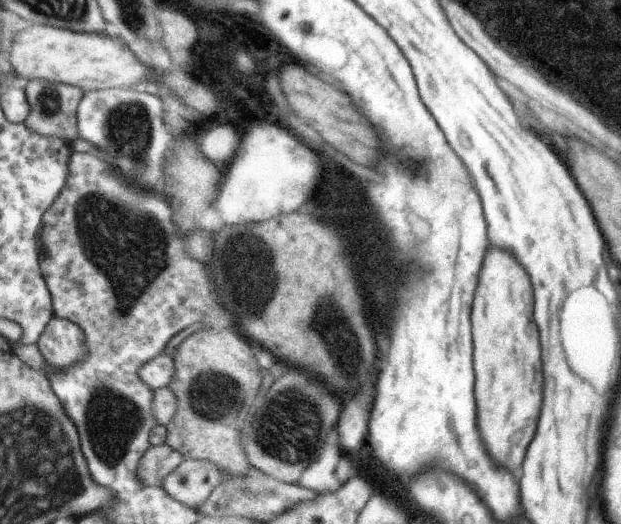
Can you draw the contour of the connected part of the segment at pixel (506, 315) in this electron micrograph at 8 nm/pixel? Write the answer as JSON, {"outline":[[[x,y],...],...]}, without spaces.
{"outline":[[[488,243],[488,253],[484,253],[484,261],[482,261],[480,269],[482,269],[480,271],[480,285],[476,285],[476,301],[472,303],[472,333],[476,333],[476,405],[480,405],[480,437],[488,445],[488,451],[492,453],[492,457],[496,457],[496,461],[500,461],[500,465],[504,465],[508,471],[512,471],[512,469],[518,469],[522,463],[524,449],[530,443],[530,437],[534,433],[534,423],[536,423],[536,415],[538,415],[540,399],[542,399],[538,335],[536,335],[536,327],[532,323],[532,287],[530,287],[530,279],[528,279],[526,271],[516,261],[516,257],[500,251],[492,243]]]}

